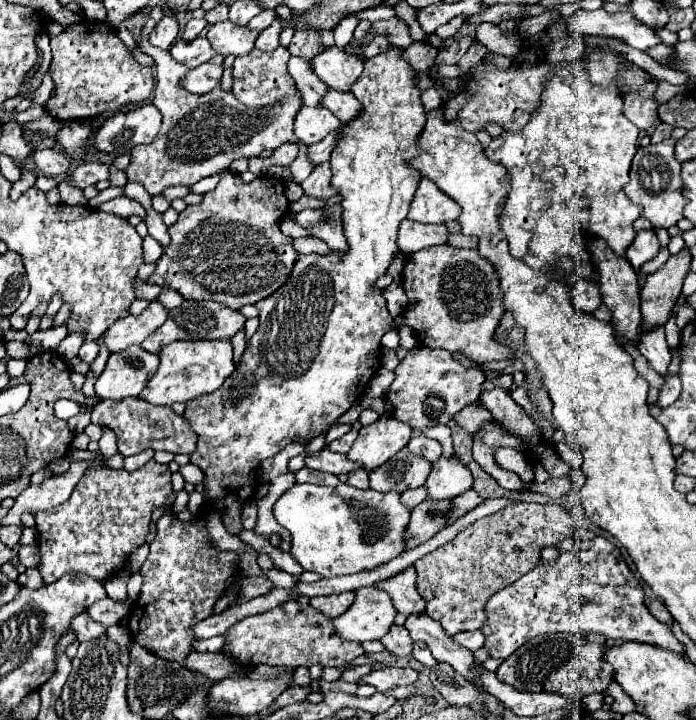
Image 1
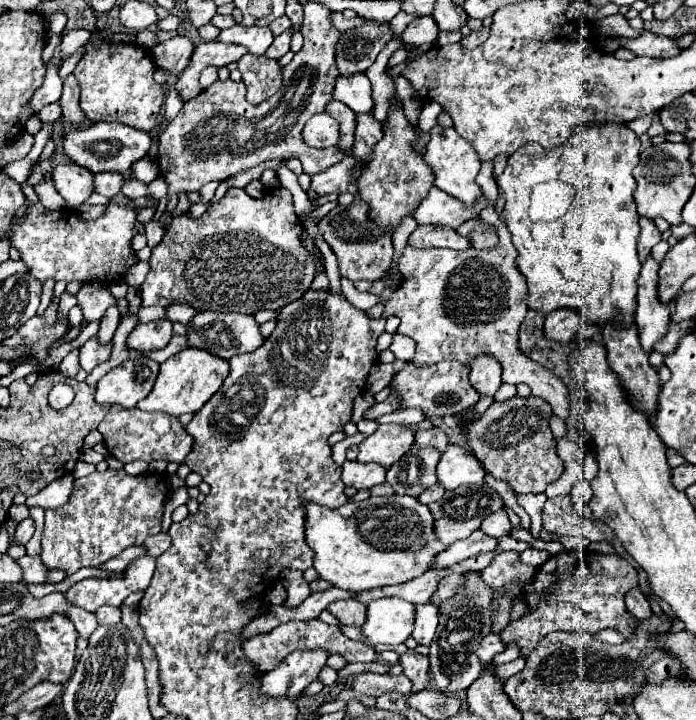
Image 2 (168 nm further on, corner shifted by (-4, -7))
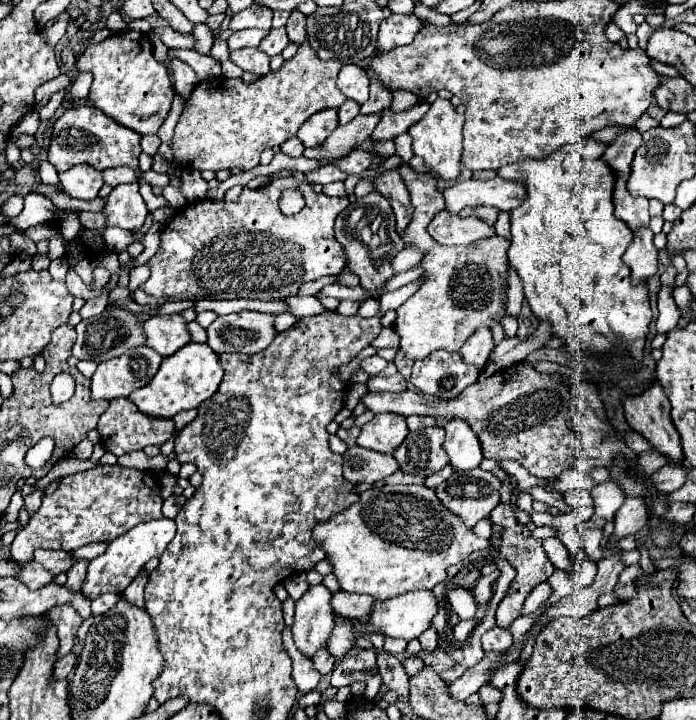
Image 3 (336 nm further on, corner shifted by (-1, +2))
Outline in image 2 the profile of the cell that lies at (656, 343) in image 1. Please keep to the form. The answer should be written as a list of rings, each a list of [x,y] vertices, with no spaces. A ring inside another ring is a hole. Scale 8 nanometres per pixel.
[[[649,255],[637,279],[639,291],[637,291],[635,323],[639,327],[641,347],[647,353],[651,353],[653,345],[667,335],[669,323],[671,323],[669,309],[657,301],[657,269],[659,265]]]

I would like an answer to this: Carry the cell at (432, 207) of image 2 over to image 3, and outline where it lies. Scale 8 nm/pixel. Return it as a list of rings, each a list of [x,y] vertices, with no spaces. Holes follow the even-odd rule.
[[[462,180],[442,192],[446,198],[446,210],[458,214],[466,206],[494,206],[498,210],[514,210],[526,200],[524,184],[516,180]]]

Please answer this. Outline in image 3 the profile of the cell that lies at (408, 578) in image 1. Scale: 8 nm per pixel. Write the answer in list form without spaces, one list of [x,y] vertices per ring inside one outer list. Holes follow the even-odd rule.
[[[428,628],[418,640],[420,640],[420,644],[422,644],[422,650],[432,652],[432,650],[438,648],[438,634],[436,634],[434,628]]]

